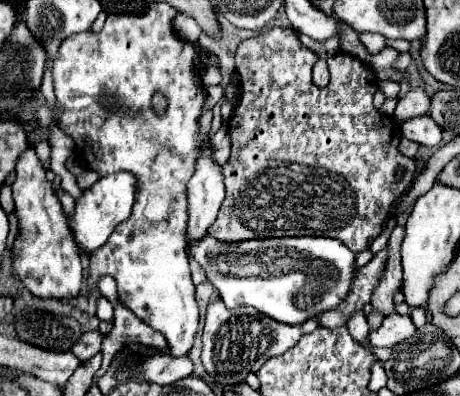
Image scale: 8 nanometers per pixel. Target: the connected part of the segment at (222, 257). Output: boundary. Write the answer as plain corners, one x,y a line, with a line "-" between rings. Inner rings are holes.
204,237
200,243
196,243
196,247
190,247
190,255
202,265
208,281
218,291
228,309
248,305
286,325
300,325
306,319
314,319
326,309
334,309
348,293
352,275
356,273
354,253
348,251
348,247
344,247
338,239
330,237
266,237
236,243

